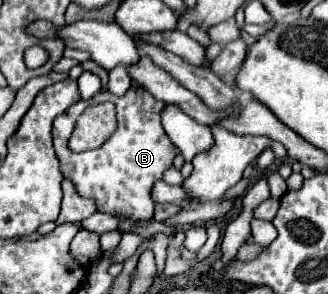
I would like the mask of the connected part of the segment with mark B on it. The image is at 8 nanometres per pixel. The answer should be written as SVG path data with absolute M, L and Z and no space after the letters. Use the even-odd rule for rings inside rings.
M130 89L124 97L116 97L112 93L98 93L90 101L74 103L66 113L62 113L54 121L52 137L62 173L66 179L74 181L80 195L92 197L96 201L98 211L112 213L116 217L126 215L132 221L152 217L154 213L154 201L150 197L152 185L156 179L162 179L162 173L172 165L172 159L178 153L178 149L174 149L174 145L170 143L160 125L162 107L164 105L158 103L144 89ZM104 101L112 101L116 105L116 117L118 117L116 133L100 149L82 151L82 153L70 151L68 139L74 131L80 113L90 103L104 103Z

